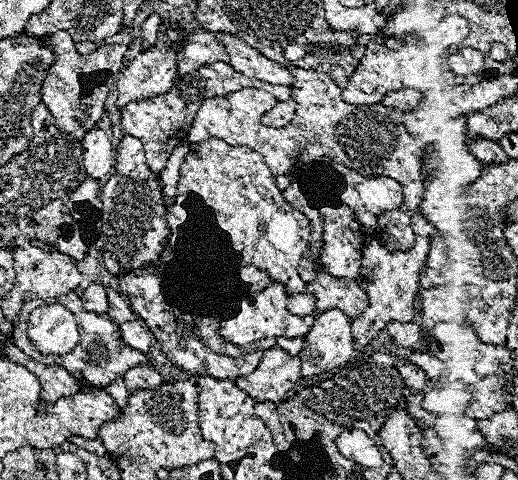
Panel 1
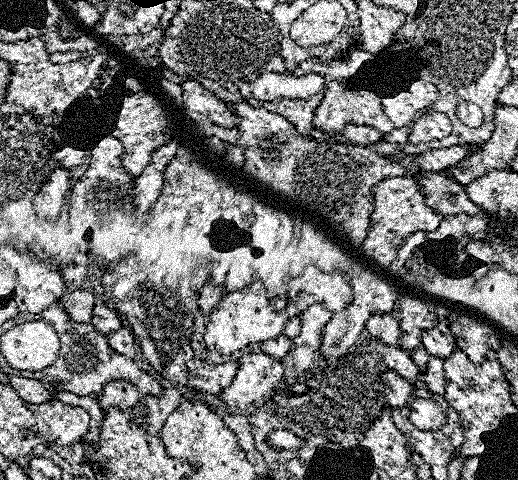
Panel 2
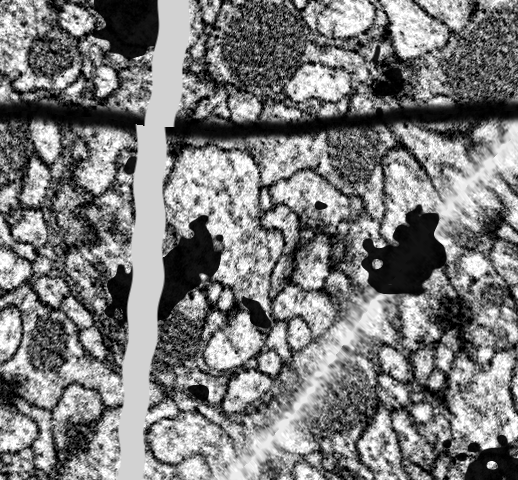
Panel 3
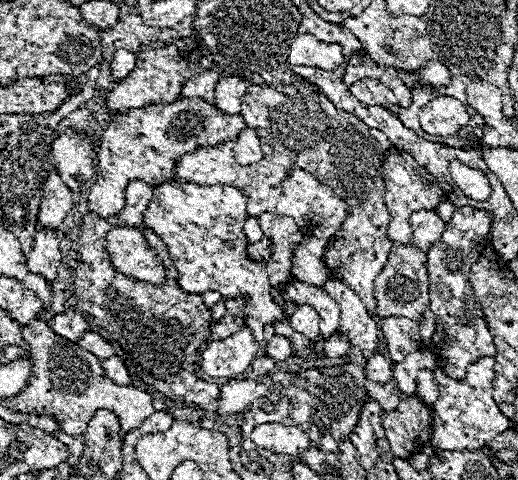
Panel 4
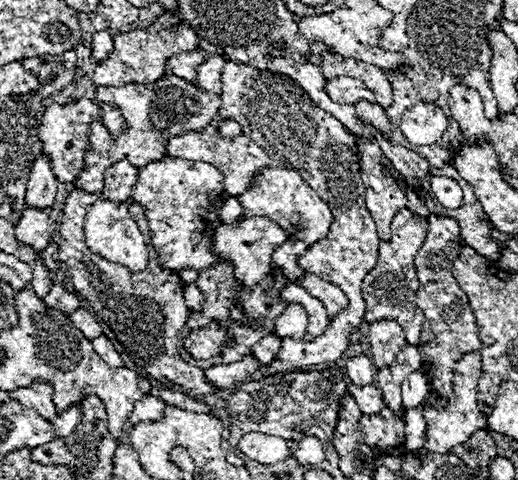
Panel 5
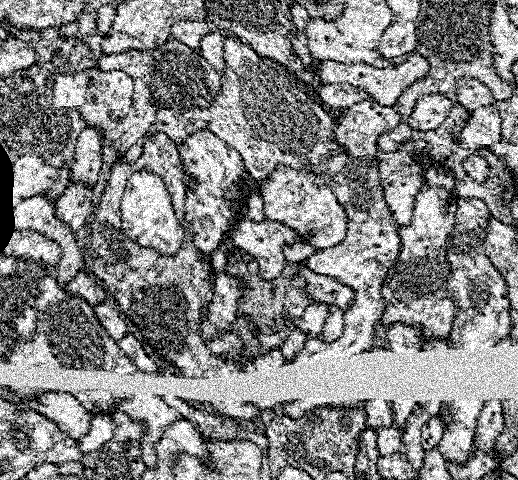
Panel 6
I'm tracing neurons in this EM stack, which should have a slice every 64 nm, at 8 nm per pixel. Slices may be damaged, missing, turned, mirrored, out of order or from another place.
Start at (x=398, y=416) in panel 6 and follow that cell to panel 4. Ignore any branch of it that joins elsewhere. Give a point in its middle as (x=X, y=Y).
(x=402, y=334)

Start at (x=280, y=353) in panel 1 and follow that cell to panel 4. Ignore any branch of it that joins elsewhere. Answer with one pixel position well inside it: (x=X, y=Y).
(x=237, y=394)

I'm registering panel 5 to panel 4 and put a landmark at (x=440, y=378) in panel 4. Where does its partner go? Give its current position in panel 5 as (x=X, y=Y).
(x=423, y=377)

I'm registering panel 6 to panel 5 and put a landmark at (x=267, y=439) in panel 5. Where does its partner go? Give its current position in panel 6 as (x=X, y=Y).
(x=300, y=472)

